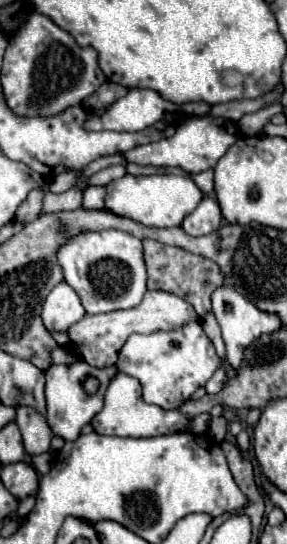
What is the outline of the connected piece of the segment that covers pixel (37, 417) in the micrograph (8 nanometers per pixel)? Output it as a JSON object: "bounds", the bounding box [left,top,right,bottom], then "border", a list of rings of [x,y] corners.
{"bounds":[16,407,52,455],"border":[[[18,407],[16,409],[16,425],[20,427],[26,453],[40,455],[50,449],[52,431],[46,423],[46,417],[42,417],[36,409]]]}

